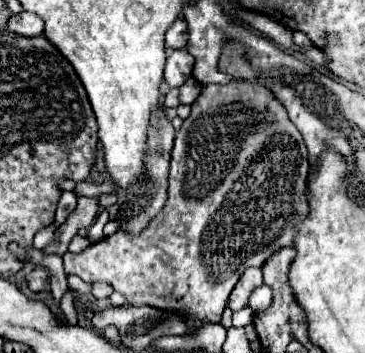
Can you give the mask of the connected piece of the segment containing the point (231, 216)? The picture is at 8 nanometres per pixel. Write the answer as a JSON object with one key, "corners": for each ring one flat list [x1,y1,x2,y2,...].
{"corners":[[230,43,230,47,224,49,220,57,220,69,228,71,236,79,242,81,230,81,228,85,206,85,202,87,200,97,192,103,192,113,188,119,184,119,180,131,176,133,174,147,172,147,172,161,170,161,170,187,168,187,168,203,164,209,150,221,150,225,138,235,138,237,126,237,126,233,116,231,110,237,100,239,98,243,86,247,82,253,66,253,64,255,64,271,66,275,76,273,80,279,88,283,96,281,106,281,114,287,114,291,122,293,126,297,126,302,132,306,152,305,158,309,170,309,170,311,182,311,182,315,190,321,190,333,196,333,204,323,220,323,222,311,226,307,226,301,230,297,230,291,238,283,240,275,248,267,262,267,268,257,272,257,278,249,282,247,294,247,294,237,296,237,296,225,308,217,308,197,306,197,306,185,308,185,308,153,306,145,302,139,302,133,296,129,296,125,288,119,286,109,282,103,264,87,256,81,254,71,244,63,242,59,242,47]]}

